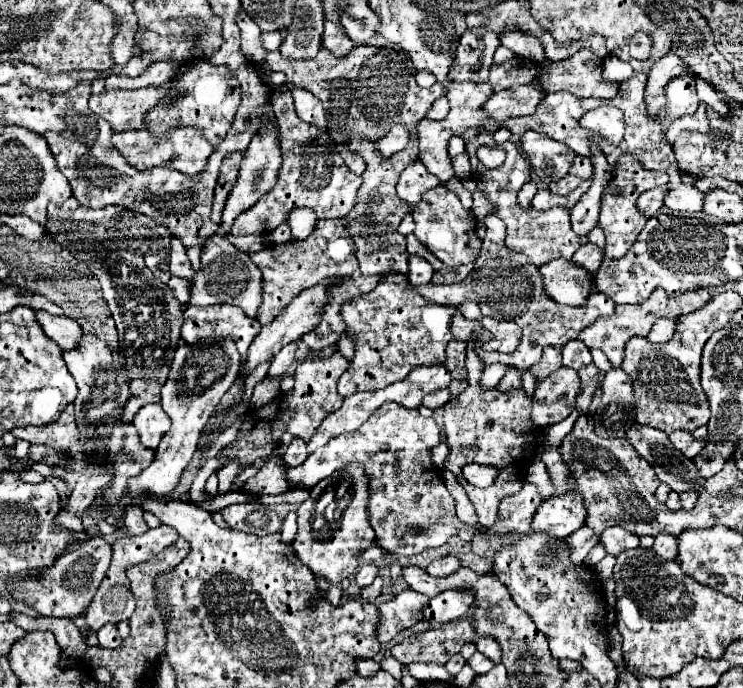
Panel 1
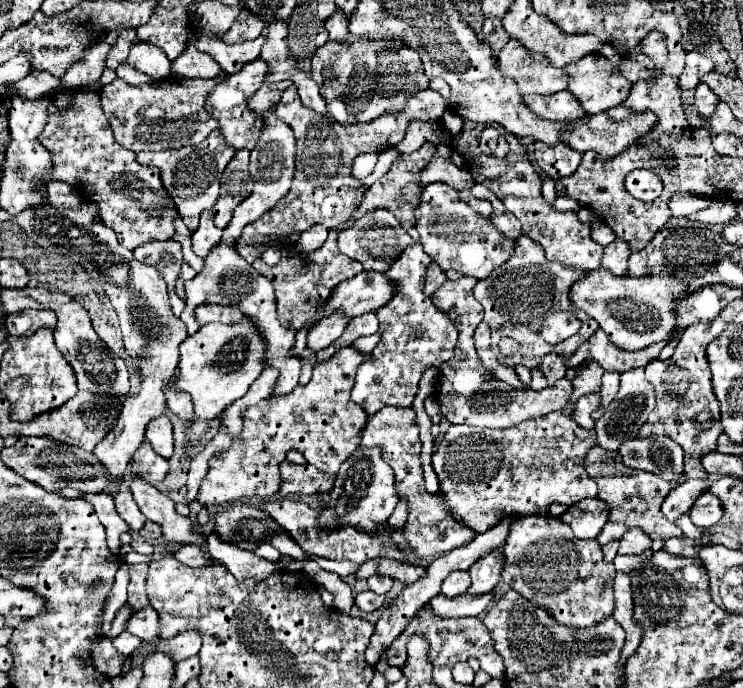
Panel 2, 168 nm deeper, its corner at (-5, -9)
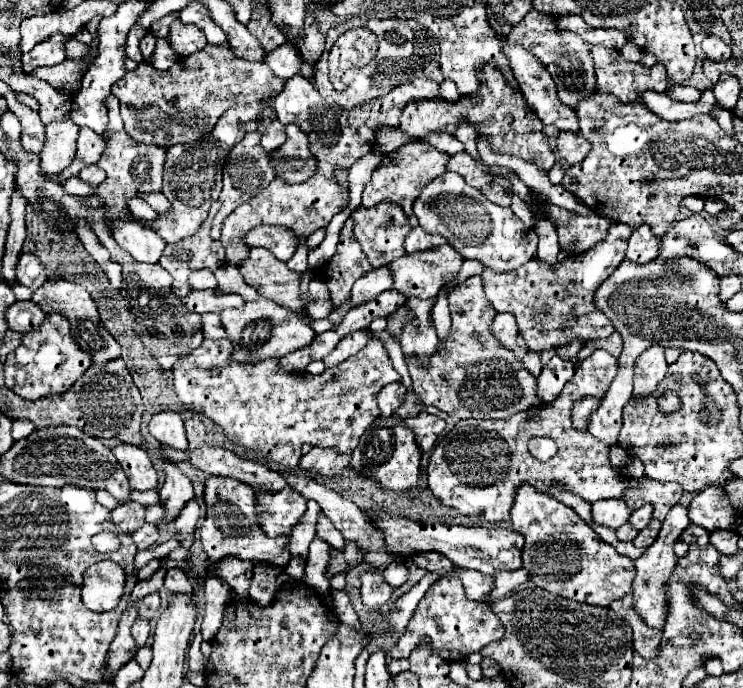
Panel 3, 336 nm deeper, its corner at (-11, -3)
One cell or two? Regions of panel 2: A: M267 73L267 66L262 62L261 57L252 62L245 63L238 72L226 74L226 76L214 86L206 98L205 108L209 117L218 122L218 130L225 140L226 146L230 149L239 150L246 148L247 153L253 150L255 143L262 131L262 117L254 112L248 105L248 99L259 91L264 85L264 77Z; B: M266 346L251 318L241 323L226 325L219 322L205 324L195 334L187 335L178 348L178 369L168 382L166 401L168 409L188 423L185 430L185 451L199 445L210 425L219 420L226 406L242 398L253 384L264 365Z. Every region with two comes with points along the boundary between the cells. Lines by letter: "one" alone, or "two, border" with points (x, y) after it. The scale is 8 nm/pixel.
A: one
B: two, border (175, 376), (176, 387), (184, 391), (192, 403), (193, 413), (188, 422)

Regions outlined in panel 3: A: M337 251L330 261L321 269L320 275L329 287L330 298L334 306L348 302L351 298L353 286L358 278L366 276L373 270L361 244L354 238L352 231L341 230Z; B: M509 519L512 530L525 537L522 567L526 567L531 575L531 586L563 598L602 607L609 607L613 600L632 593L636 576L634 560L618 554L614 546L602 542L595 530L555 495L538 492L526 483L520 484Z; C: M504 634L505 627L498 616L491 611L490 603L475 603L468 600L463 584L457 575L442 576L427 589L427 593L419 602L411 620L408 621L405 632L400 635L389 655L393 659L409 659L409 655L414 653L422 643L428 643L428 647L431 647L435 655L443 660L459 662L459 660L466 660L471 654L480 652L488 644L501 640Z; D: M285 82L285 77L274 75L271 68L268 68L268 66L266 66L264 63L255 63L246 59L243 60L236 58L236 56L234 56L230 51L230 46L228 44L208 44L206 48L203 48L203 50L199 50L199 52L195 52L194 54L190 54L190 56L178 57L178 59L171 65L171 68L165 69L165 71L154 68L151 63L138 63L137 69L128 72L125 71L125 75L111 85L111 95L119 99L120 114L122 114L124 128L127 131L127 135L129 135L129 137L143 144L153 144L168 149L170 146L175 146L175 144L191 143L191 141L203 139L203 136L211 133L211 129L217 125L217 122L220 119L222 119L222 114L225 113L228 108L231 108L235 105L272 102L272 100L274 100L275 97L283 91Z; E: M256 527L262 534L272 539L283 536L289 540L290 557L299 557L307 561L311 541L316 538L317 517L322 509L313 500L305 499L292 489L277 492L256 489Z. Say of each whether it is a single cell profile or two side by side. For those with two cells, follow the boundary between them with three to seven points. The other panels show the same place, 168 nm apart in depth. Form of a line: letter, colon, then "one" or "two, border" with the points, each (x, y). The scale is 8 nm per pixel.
A: one
B: one
C: one
D: one
E: two, border (308, 501), (302, 515), (302, 520), (290, 531), (288, 537)

